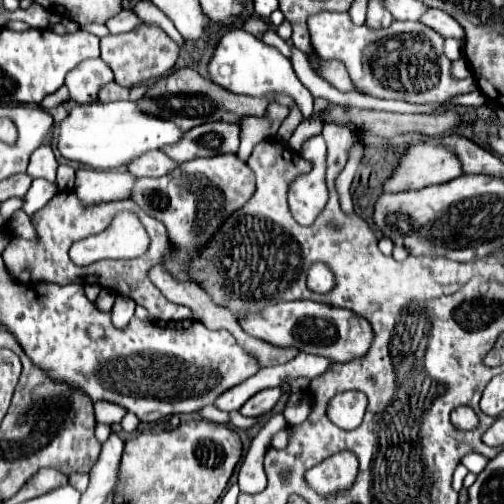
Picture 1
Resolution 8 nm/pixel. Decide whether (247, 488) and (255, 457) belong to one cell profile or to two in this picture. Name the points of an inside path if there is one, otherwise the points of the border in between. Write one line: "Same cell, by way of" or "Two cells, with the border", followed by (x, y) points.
Same cell, by way of (256, 482)

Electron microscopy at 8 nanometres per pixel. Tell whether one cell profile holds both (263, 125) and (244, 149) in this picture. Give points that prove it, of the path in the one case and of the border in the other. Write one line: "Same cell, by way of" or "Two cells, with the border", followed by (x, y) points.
Same cell, by way of (251, 137)

